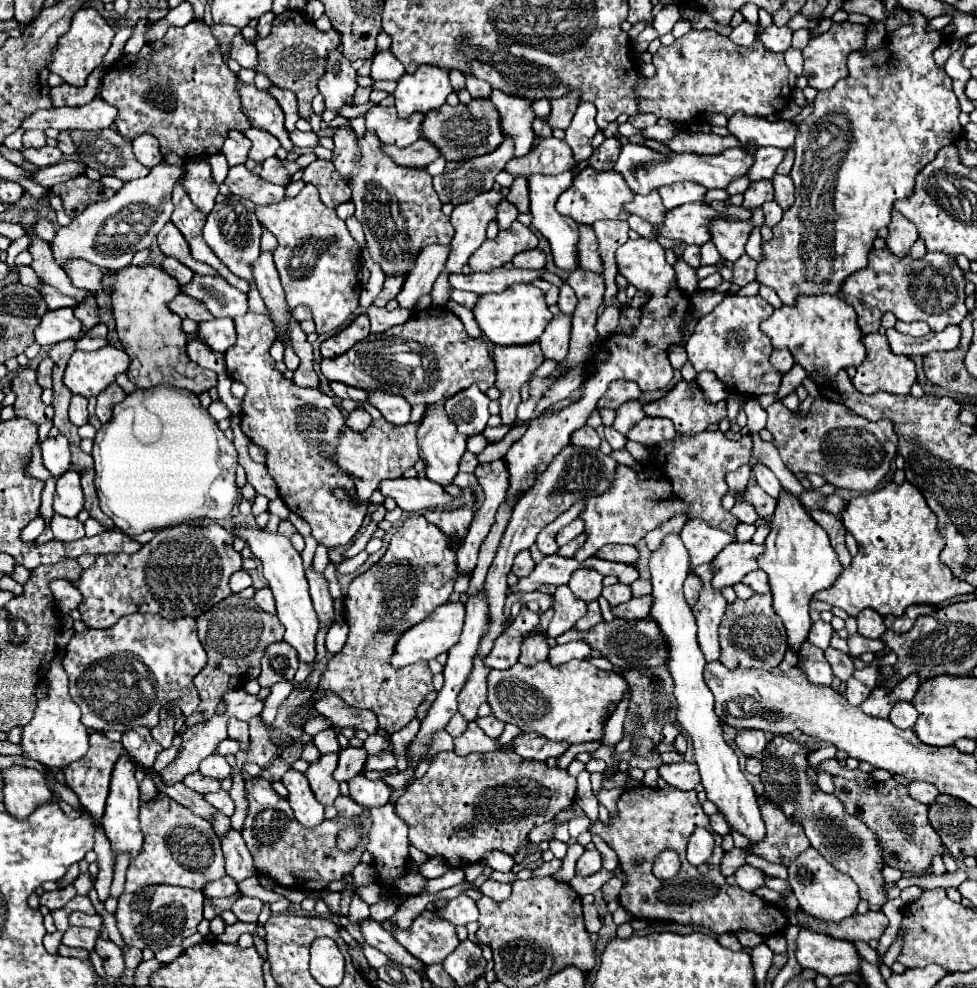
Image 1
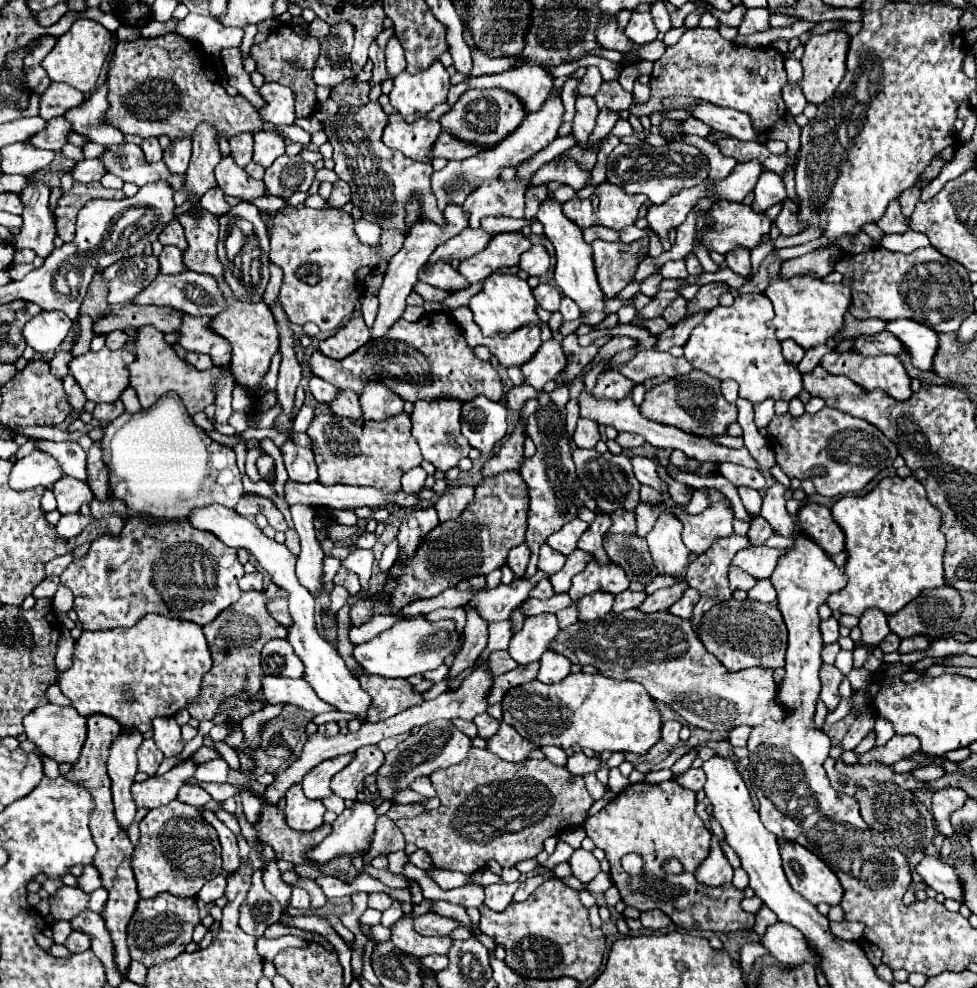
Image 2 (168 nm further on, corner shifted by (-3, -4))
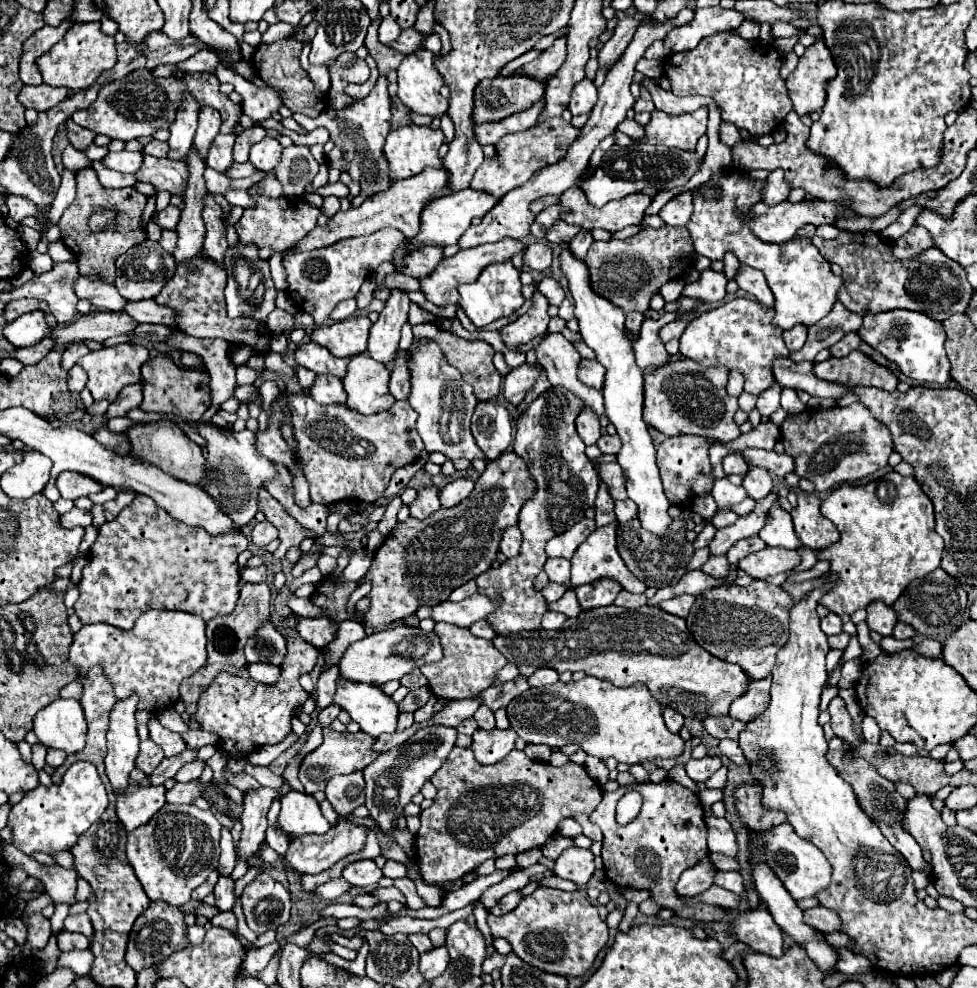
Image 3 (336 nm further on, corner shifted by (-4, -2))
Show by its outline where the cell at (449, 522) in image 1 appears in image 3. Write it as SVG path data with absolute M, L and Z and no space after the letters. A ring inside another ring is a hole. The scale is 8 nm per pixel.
M456 479L452 483L448 483L446 487L440 489L440 501L442 507L454 507L458 505L462 499L466 499L474 489L474 481L470 479Z

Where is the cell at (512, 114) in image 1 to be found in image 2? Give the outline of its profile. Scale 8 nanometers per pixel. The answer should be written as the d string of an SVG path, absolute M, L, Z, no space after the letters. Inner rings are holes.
M521 65L513 71L499 75L473 75L467 81L450 87L447 102L453 106L465 91L475 87L503 87L507 91L515 91L515 95L523 99L527 113L531 113L539 111L543 99L547 99L547 93L553 87L553 77L539 65Z

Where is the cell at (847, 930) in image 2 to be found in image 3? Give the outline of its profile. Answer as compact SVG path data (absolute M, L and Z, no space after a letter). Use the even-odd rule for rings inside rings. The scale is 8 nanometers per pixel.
M814 907L804 913L804 921L812 925L814 929L820 929L822 933L836 933L840 931L840 917L836 911L828 907Z

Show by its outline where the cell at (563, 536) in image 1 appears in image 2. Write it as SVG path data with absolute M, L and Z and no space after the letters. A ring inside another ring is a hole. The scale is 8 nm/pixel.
M575 519L575 523L567 523L567 527L563 527L561 531L557 531L557 533L553 533L553 535L549 535L547 545L549 545L551 549L563 553L563 555L569 555L569 553L573 553L573 551L577 549L577 541L579 541L579 537L583 535L583 531L585 531L587 527L589 527L589 525L587 525L585 521Z

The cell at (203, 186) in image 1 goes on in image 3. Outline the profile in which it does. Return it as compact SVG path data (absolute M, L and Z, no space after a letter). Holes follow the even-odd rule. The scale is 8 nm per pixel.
M202 107L198 117L198 129L194 137L194 145L212 145L214 137L220 133L220 113L212 107Z

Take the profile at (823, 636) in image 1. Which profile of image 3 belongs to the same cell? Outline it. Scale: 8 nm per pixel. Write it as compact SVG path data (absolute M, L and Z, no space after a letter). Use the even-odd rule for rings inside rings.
M830 613L828 617L824 617L824 619L822 619L822 631L824 631L826 635L838 635L838 633L842 631L842 621L840 621L840 617L838 617L836 613Z

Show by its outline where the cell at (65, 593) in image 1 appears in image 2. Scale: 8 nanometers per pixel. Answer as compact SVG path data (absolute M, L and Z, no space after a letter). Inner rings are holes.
M49 575L43 583L39 583L33 591L33 595L39 599L39 597L53 597L55 591L57 591L57 585L59 585L59 577L57 575Z

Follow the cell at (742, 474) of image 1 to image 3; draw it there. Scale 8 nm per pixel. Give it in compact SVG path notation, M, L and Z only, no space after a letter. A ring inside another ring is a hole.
M726 455L724 461L722 461L722 465L724 465L726 475L736 473L736 475L742 475L744 477L748 473L748 465L746 465L746 461L740 455Z

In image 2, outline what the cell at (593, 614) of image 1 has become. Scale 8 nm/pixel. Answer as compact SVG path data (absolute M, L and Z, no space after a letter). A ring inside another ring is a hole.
M597 591L595 595L587 595L583 599L577 601L577 617L579 621L593 621L599 619L603 615L607 615L613 607L613 593L605 593L605 591Z

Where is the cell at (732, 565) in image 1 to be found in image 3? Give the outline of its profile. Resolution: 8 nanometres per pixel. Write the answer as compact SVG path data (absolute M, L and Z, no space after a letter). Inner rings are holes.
M766 547L758 553L752 553L750 557L740 559L738 567L754 579L766 579L766 577L792 571L798 563L800 563L800 555L796 551L780 549L780 547Z

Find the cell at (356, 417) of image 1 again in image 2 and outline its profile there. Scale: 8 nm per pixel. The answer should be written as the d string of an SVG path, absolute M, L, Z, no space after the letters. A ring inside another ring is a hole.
M339 389L337 397L329 403L331 413L339 415L339 417L349 417L349 419L357 419L359 415L359 399L357 393L351 389Z

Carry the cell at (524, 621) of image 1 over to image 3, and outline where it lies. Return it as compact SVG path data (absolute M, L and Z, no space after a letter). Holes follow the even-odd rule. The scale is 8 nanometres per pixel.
M438 623L434 629L440 635L440 641L444 645L444 659L438 663L432 663L432 665L422 665L420 671L428 677L430 691L436 697L442 697L442 699L474 697L482 689L490 687L496 681L498 671L504 669L504 665L508 665L508 661L504 661L502 653L498 649L494 649L492 641L472 637L468 629L460 629L460 627L448 625L448 623Z

